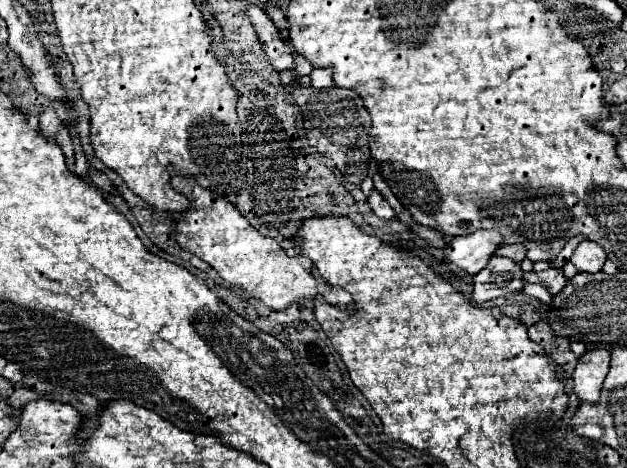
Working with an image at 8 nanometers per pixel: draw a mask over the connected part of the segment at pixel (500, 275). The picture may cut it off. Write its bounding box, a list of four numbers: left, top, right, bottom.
[472,257,524,303]

